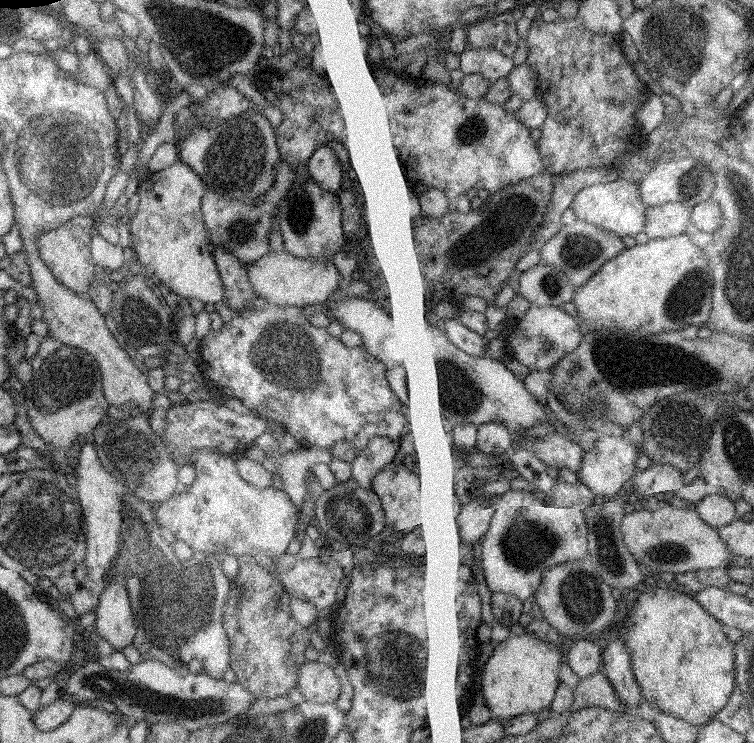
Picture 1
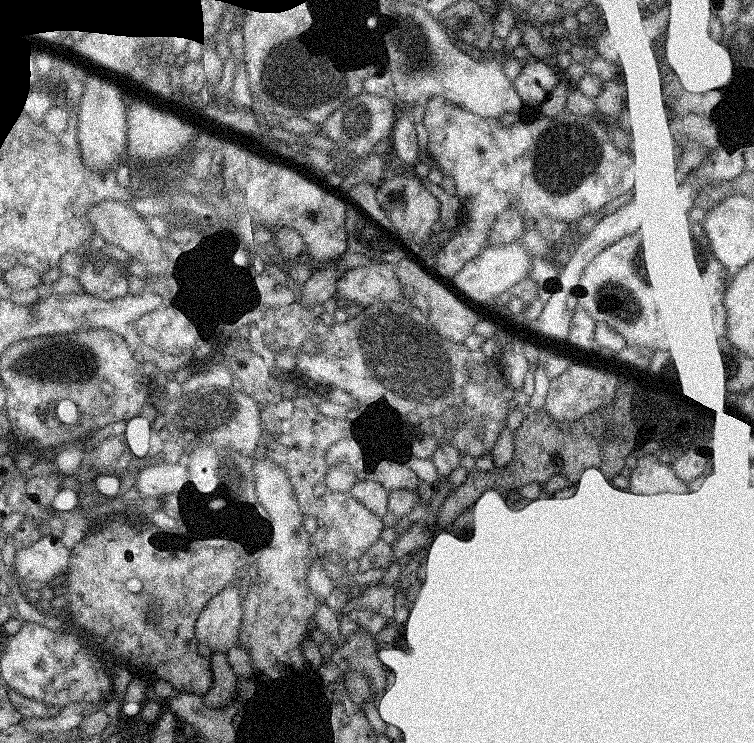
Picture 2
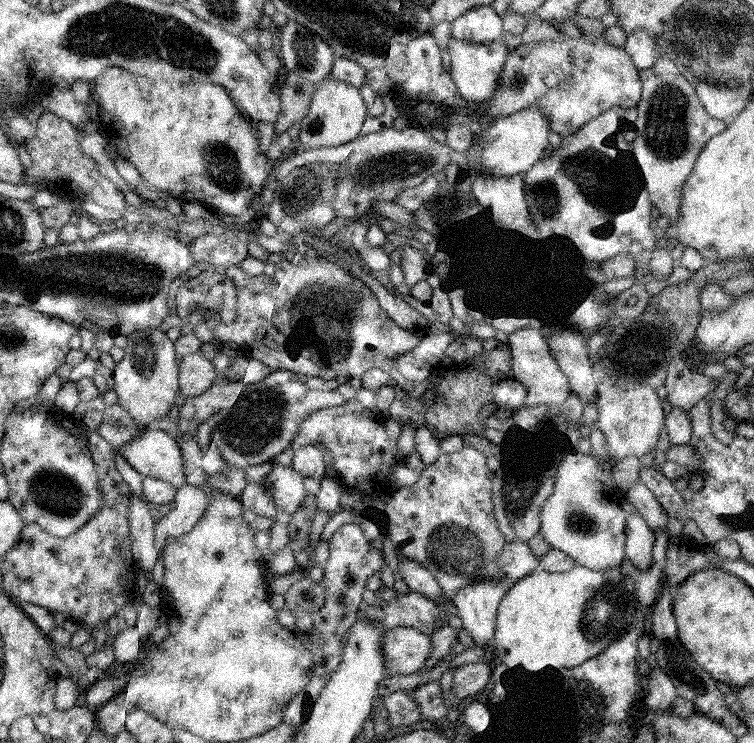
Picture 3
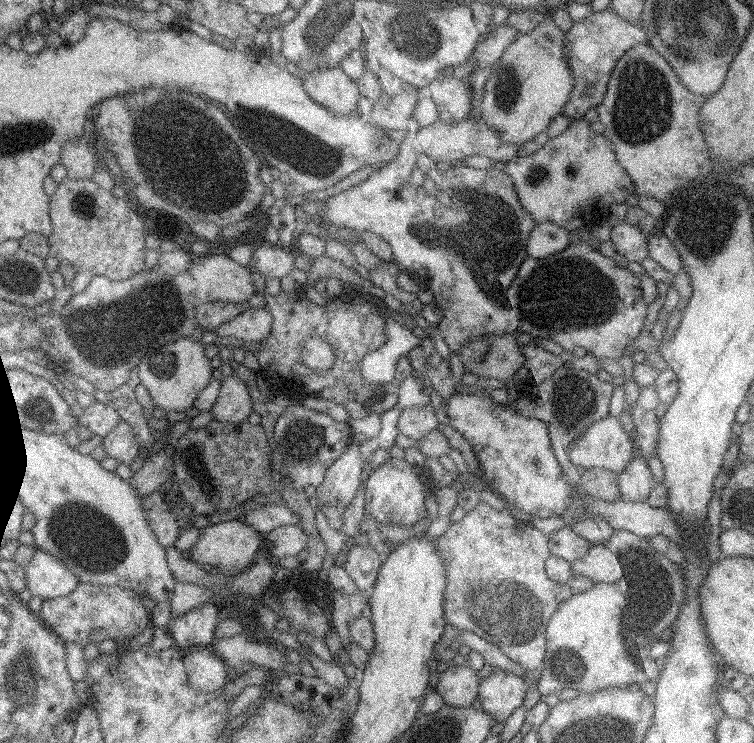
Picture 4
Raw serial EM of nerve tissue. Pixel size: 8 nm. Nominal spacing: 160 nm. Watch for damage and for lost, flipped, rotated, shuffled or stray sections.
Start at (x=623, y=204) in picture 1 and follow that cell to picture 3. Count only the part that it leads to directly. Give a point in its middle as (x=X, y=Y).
(x=672, y=128)

